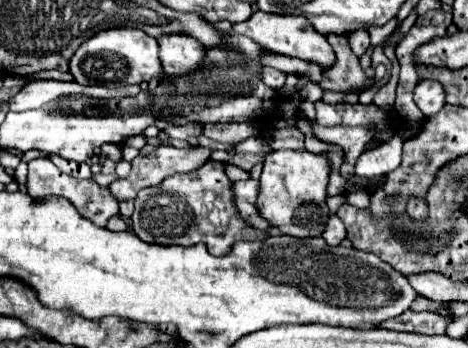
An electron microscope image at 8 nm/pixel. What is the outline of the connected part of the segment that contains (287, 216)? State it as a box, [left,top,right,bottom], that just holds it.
[257,150,331,238]

